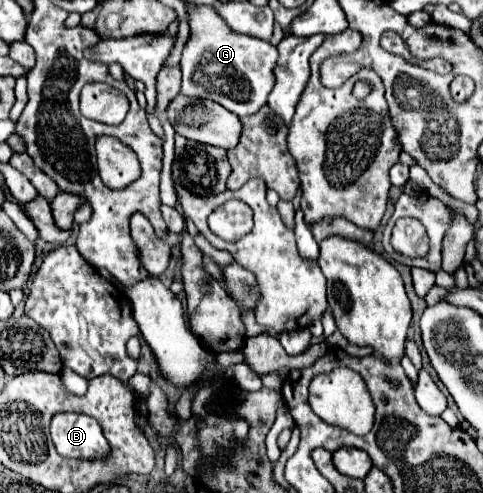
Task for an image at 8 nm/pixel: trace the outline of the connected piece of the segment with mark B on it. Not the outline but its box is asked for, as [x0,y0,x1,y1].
[52,414,108,458]

